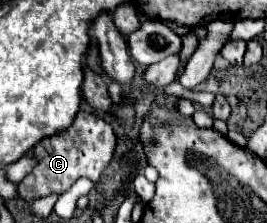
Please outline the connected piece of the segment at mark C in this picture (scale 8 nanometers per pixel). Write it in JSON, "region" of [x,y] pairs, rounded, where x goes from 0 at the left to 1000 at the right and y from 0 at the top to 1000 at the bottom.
{"region":[[[296,498],[281,525],[273,570],[161,623],[116,668],[116,704],[131,704],[139,740],[131,758],[64,830],[64,892],[124,901],[146,883],[176,883],[191,865],[243,865],[296,794],[333,794],[341,812],[371,812],[386,758],[416,731],[431,686],[438,614],[423,596],[423,570],[393,552],[378,525],[333,498]]]}

